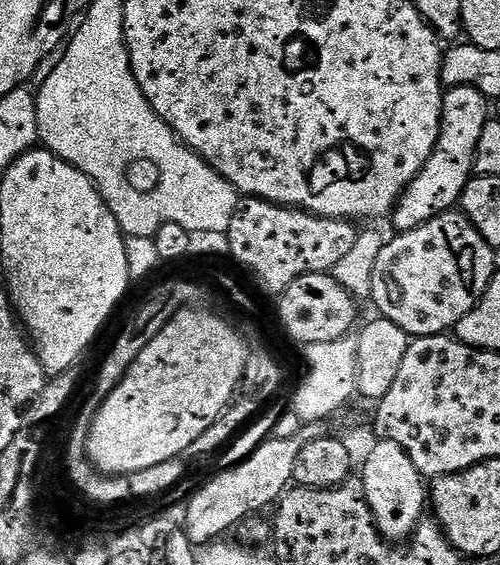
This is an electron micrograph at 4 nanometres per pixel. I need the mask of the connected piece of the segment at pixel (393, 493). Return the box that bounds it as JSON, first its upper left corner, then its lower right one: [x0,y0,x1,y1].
[361,440,429,543]

